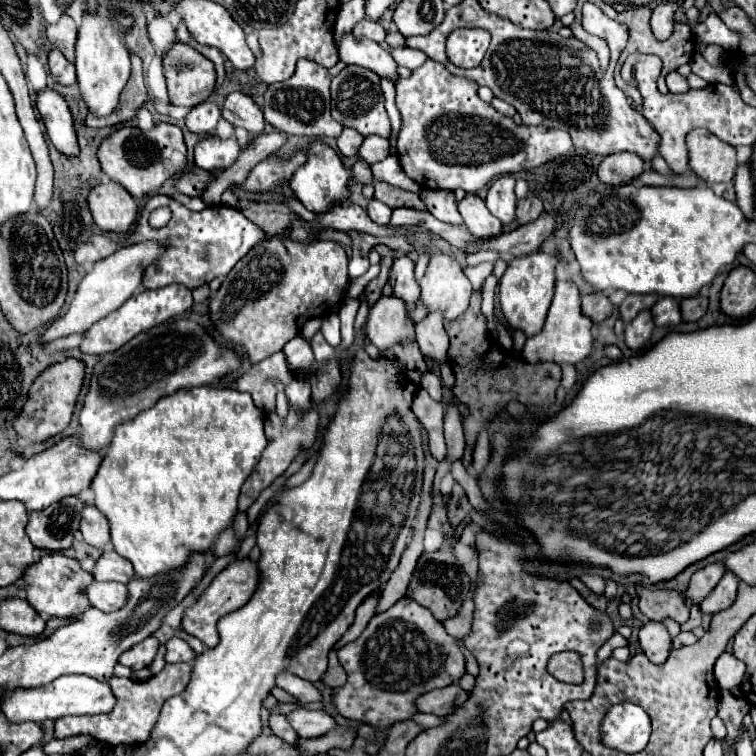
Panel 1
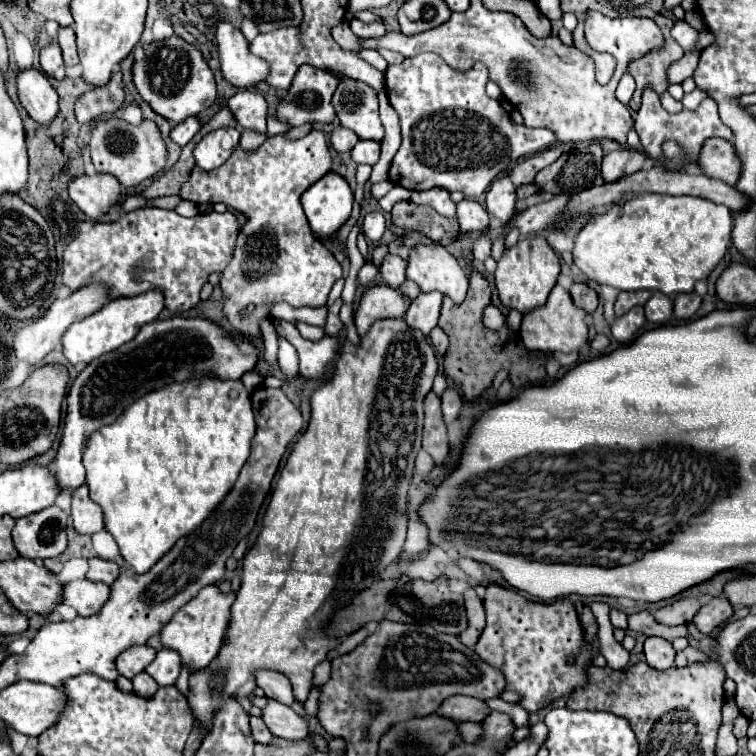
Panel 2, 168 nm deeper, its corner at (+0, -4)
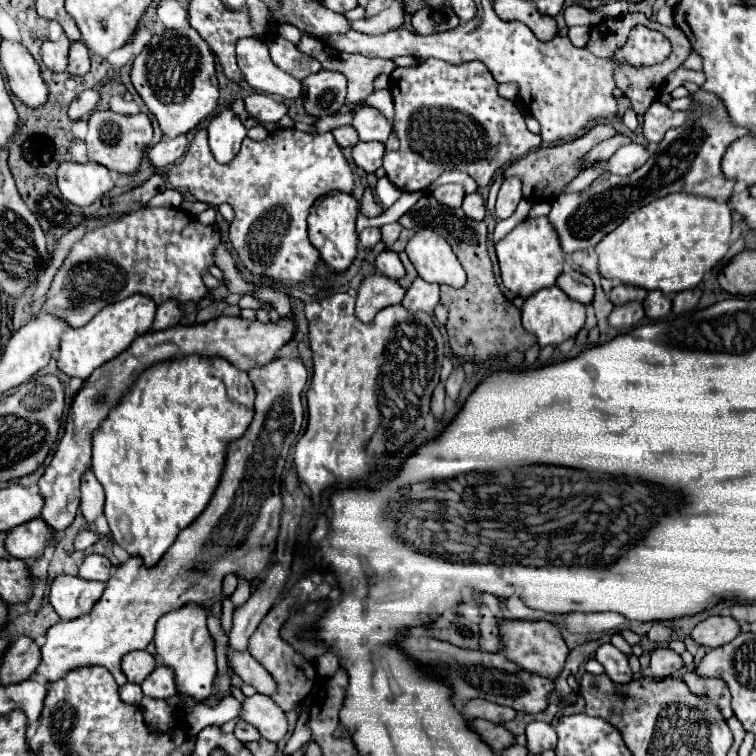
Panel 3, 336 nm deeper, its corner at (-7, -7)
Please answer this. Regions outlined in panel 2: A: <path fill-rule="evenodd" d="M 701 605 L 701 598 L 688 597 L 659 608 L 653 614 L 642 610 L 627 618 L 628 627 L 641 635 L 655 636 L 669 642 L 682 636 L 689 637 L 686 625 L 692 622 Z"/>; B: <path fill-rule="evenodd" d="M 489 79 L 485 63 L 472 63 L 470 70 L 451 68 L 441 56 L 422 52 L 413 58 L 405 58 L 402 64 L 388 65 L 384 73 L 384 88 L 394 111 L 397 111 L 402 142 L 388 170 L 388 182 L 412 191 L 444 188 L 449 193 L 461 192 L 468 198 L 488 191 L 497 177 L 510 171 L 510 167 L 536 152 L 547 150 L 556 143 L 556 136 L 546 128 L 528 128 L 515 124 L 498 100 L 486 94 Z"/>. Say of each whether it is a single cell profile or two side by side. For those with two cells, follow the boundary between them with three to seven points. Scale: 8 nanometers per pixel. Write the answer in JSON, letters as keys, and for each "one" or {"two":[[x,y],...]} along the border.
{"A":{"two":[[652,614],[660,624],[669,626],[685,625]]},"B":"one"}

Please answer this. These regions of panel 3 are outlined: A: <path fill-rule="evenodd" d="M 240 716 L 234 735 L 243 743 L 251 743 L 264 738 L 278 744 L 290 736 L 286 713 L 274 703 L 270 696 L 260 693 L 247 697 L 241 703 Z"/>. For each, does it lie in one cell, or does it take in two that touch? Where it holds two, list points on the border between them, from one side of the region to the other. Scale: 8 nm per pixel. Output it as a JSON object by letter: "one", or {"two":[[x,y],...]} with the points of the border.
{"A":{"two":[[242,718],[245,722],[252,724],[262,737]]}}

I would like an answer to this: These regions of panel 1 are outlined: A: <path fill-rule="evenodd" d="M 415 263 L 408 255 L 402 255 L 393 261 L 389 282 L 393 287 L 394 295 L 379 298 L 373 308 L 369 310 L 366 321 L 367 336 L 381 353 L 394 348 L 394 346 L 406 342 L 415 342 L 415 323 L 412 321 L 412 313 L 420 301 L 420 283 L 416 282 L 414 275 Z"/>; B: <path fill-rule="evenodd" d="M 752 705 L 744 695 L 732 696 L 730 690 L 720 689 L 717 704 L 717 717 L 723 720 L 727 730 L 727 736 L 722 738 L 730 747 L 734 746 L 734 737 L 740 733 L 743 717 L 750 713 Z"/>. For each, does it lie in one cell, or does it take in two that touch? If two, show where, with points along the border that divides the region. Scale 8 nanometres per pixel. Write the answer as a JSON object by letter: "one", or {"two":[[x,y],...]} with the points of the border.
{"A":{"two":[[394,294],[404,303],[405,309],[410,316]]},"B":"one"}

